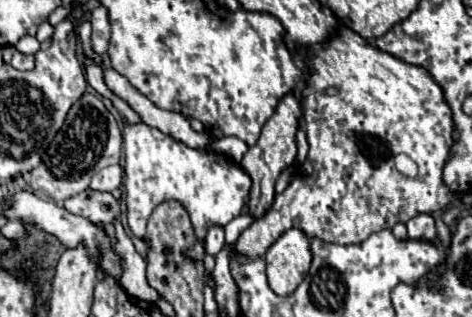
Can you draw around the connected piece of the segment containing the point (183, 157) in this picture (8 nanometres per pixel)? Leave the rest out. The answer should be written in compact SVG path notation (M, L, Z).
M123 117L125 129L123 129L123 145L125 145L125 195L127 195L127 221L129 229L135 237L147 241L147 221L151 213L155 211L155 205L161 205L163 201L179 201L193 223L195 231L195 245L191 249L185 249L183 255L193 261L203 261L203 239L207 235L207 229L211 225L225 227L231 219L241 215L241 209L249 201L249 177L241 169L241 165L235 165L233 161L227 161L221 153L199 153L195 149L189 149L183 143L177 143L173 137L163 135L159 129L153 129L145 123L133 123L129 125Z

